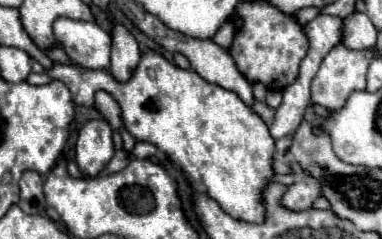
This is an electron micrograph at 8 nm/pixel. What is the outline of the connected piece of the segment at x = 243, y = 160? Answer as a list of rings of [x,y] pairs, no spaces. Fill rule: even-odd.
[[[146,51],[142,55],[142,61],[138,63],[136,73],[126,83],[118,83],[106,71],[88,71],[78,65],[56,63],[46,73],[52,79],[64,81],[72,93],[74,103],[80,103],[86,107],[94,105],[94,93],[98,89],[112,93],[112,97],[118,101],[122,109],[122,121],[136,141],[148,141],[156,145],[160,151],[164,151],[176,165],[182,167],[182,171],[188,173],[190,184],[192,177],[202,181],[202,185],[206,187],[206,193],[212,199],[216,199],[216,203],[220,203],[220,207],[234,219],[248,221],[248,223],[260,223],[260,219],[264,219],[264,203],[260,203],[260,187],[268,187],[268,183],[272,183],[272,177],[276,175],[272,167],[276,141],[272,139],[268,125],[262,121],[262,117],[256,115],[252,107],[248,107],[234,91],[208,83],[196,71],[180,69],[154,51]]]

